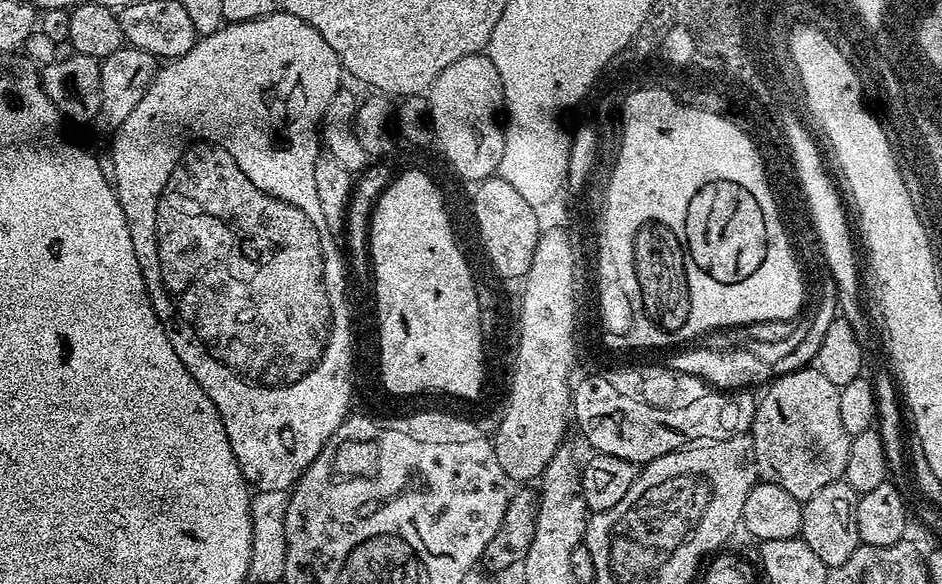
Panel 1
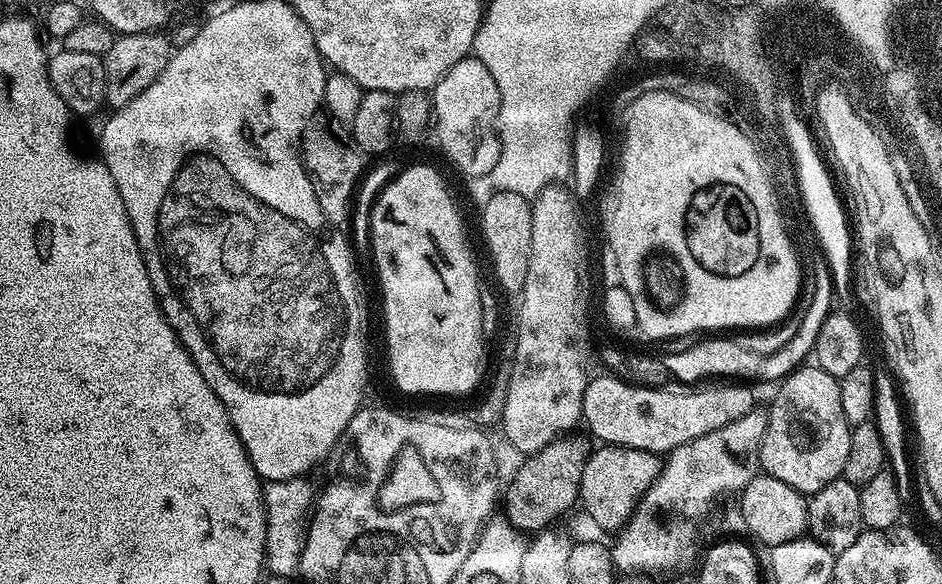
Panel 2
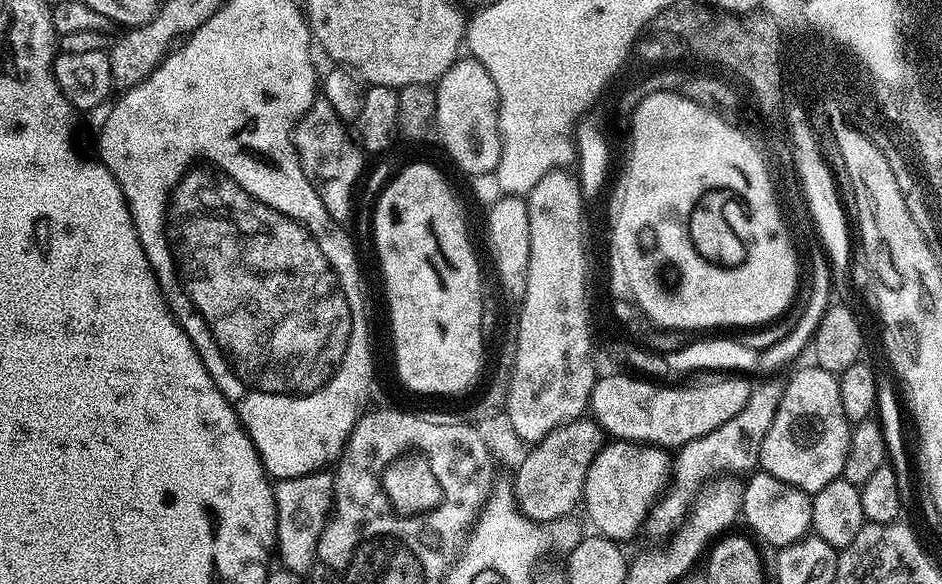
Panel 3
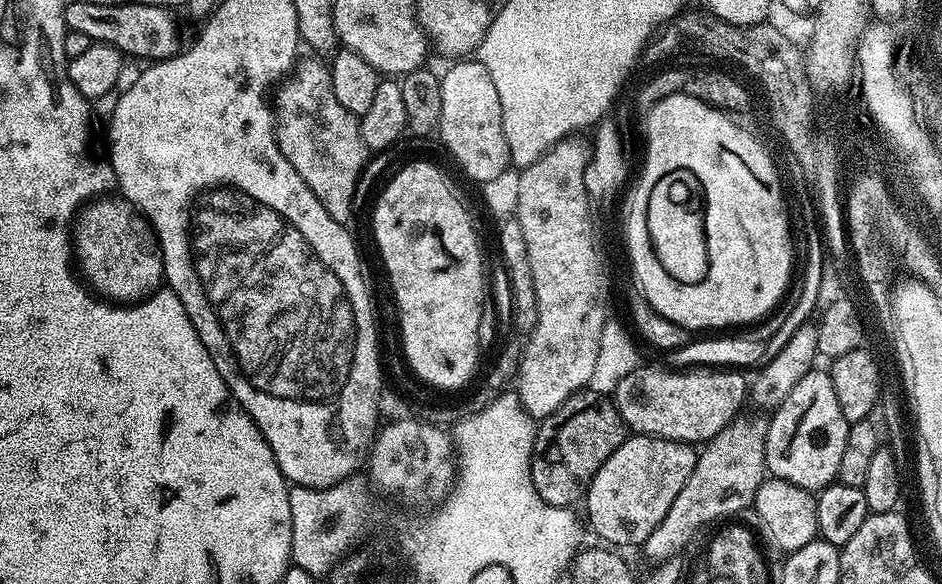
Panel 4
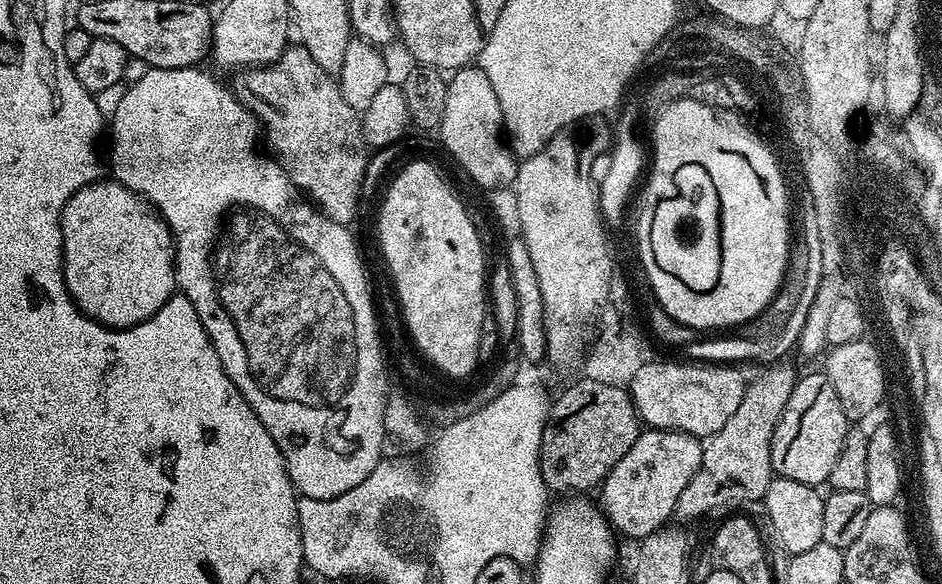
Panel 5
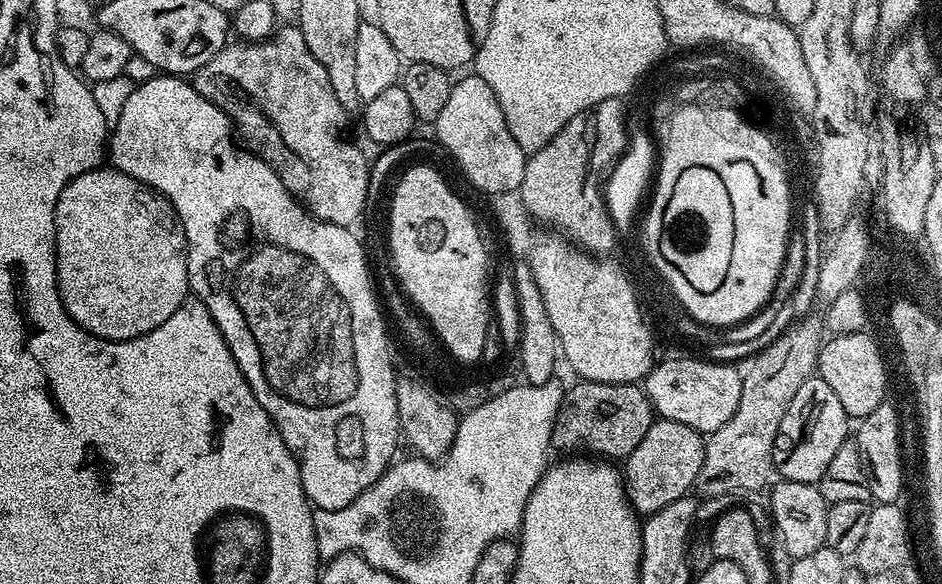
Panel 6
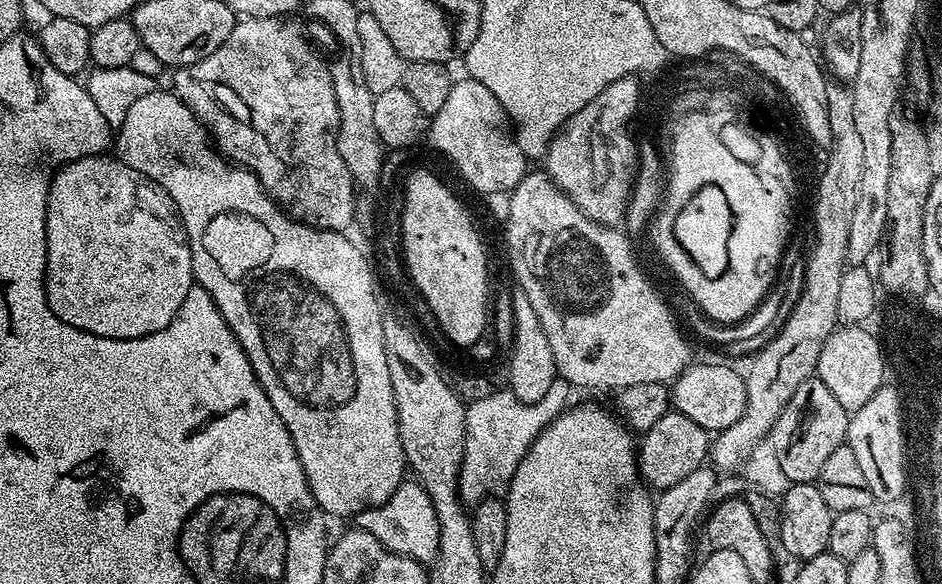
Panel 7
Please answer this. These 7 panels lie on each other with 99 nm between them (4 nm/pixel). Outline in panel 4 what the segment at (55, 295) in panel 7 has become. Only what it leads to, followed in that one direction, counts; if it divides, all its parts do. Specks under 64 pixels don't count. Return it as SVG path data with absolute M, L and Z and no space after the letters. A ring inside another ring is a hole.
M123 198L91 205L74 230L74 254L81 271L103 297L114 302L139 302L152 295L164 280L164 263L156 233L147 218Z

